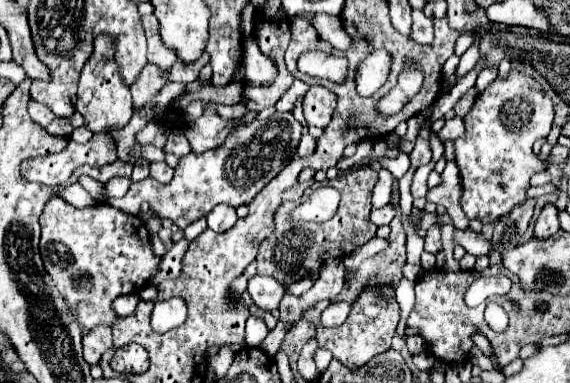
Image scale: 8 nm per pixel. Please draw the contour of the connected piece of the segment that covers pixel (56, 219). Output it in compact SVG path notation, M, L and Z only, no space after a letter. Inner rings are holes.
M52 198L40 216L40 226L40 254L44 268L84 330L92 330L96 326L112 326L118 320L112 302L122 294L134 294L144 288L158 270L160 258L152 252L150 234L144 226L144 220L140 216L124 214L106 202L78 210L62 198Z

